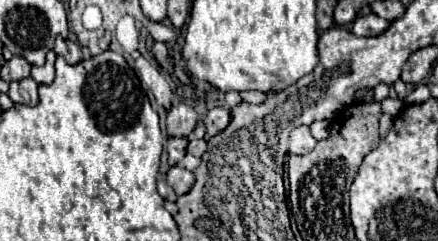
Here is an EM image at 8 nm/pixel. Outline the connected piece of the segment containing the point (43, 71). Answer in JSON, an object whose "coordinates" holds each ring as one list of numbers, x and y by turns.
{"coordinates":[[48,52,46,62,44,62,42,66,34,66,34,64,32,64,30,76,32,76,38,84,50,84,50,82,54,80,54,60,56,60,56,54,54,54,54,52]]}

